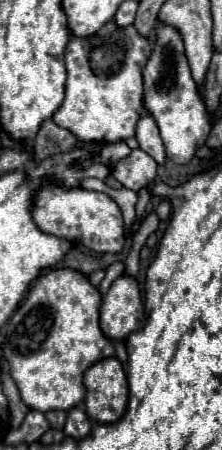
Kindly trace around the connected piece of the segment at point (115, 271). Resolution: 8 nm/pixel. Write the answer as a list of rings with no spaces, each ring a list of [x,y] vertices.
[[[115,263],[115,265],[111,265],[111,267],[107,269],[105,279],[103,279],[103,281],[101,281],[101,285],[99,285],[99,293],[101,293],[101,295],[105,295],[105,293],[107,293],[107,289],[109,289],[109,285],[111,285],[117,277],[121,277],[121,275],[123,275],[123,269],[125,269],[125,265],[123,265],[123,263]]]

